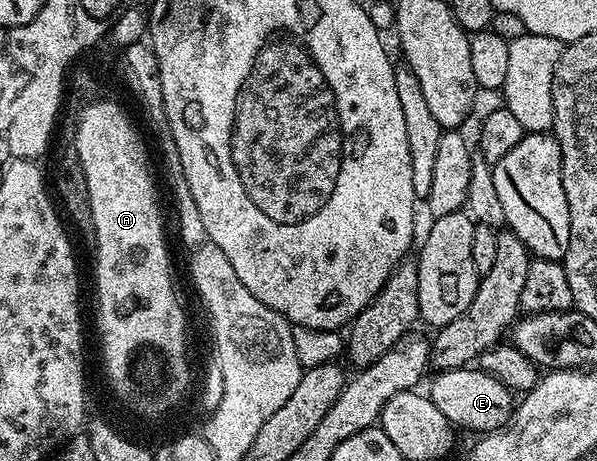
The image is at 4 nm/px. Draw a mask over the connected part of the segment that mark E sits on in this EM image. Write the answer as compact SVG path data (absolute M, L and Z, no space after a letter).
M471 365L435 373L431 379L429 398L456 428L464 427L467 431L479 431L475 433L502 431L511 422L517 406L510 387L497 381L497 377L489 377L489 373Z

